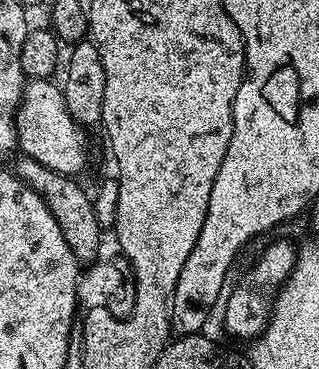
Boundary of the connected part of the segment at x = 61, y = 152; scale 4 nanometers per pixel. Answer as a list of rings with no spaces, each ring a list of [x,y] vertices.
[[[28,79],[20,98],[16,116],[16,142],[19,150],[38,165],[54,169],[54,173],[79,176],[79,171],[88,163],[88,139],[85,128],[74,121],[70,109],[66,109],[64,92],[59,82],[47,79]]]

